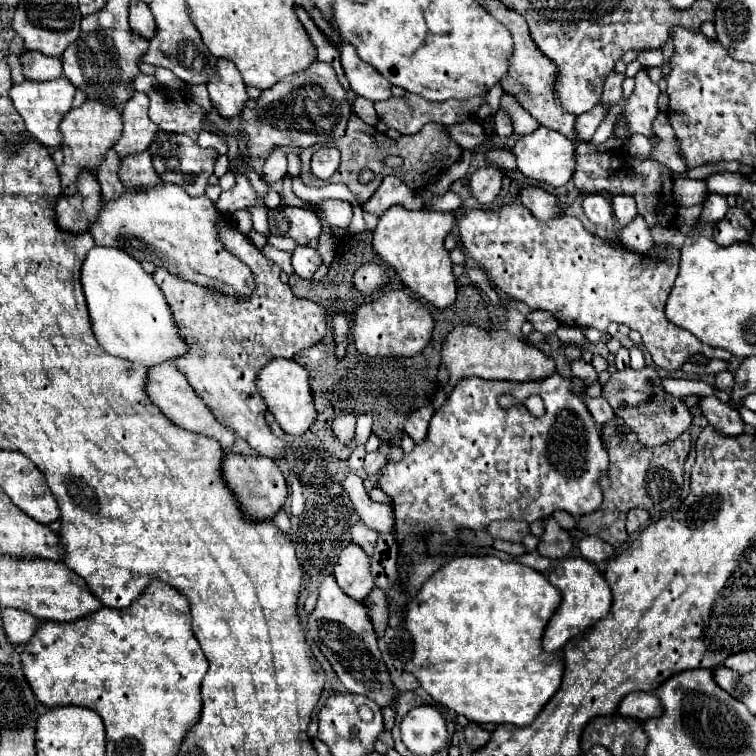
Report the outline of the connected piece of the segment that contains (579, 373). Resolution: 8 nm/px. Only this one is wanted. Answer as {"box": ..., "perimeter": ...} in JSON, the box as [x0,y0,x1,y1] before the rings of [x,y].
{"box":[572,360,598,386],"perimeter":[[[576,360],[572,362],[572,374],[576,378],[580,378],[584,382],[584,386],[590,386],[594,382],[598,382],[598,372],[594,370],[592,364],[586,364],[584,360]]]}

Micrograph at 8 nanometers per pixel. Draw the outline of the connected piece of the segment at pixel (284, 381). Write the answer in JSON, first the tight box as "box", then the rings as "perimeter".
{"box":[256,358,316,436],"perimeter":[[[294,358],[270,360],[266,364],[266,368],[260,370],[256,384],[258,384],[258,392],[264,400],[264,404],[268,406],[274,420],[282,426],[282,430],[286,434],[300,436],[312,426],[312,422],[316,420],[316,410],[314,410],[312,392],[308,386],[308,372]]]}

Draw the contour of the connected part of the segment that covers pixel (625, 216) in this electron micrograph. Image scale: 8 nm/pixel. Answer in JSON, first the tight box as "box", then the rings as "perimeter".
{"box":[612,196,636,228],"perimeter":[[[614,196],[612,198],[612,208],[616,214],[618,224],[624,228],[628,226],[634,218],[636,218],[636,202],[632,200],[632,196]]]}

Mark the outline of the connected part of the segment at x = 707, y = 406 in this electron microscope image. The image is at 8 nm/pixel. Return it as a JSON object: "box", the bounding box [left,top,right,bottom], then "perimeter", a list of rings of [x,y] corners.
{"box":[698,396,742,436],"perimeter":[[[700,396],[698,398],[698,406],[702,410],[702,414],[708,418],[708,422],[722,432],[724,436],[738,436],[742,434],[742,418],[738,414],[736,408],[732,408],[730,404],[720,402],[716,396]]]}

